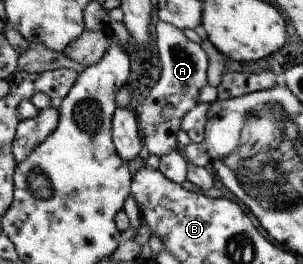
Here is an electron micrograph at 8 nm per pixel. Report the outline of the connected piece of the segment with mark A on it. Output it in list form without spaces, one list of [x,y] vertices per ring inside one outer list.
[[[164,21],[157,22],[155,28],[157,29],[155,44],[162,70],[158,82],[154,84],[149,96],[143,102],[137,118],[145,155],[156,155],[161,158],[173,150],[181,154],[184,151],[183,147],[177,145],[176,135],[181,129],[181,120],[185,114],[198,105],[199,90],[208,86],[206,78],[208,56],[201,46],[187,38],[181,29]]]

